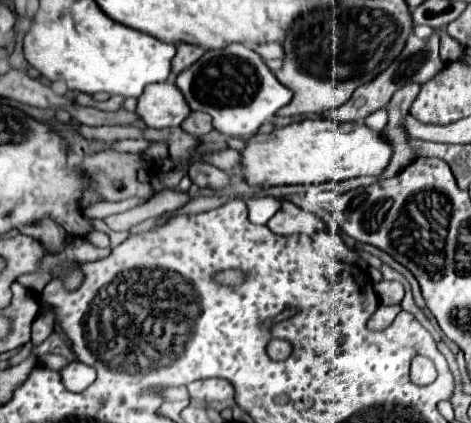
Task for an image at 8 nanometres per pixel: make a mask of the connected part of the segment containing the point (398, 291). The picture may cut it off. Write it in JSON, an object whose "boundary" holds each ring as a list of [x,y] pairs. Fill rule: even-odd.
{"boundary":[[[384,282],[384,286],[378,286],[378,296],[382,304],[400,304],[404,298],[404,288],[400,282]]]}

